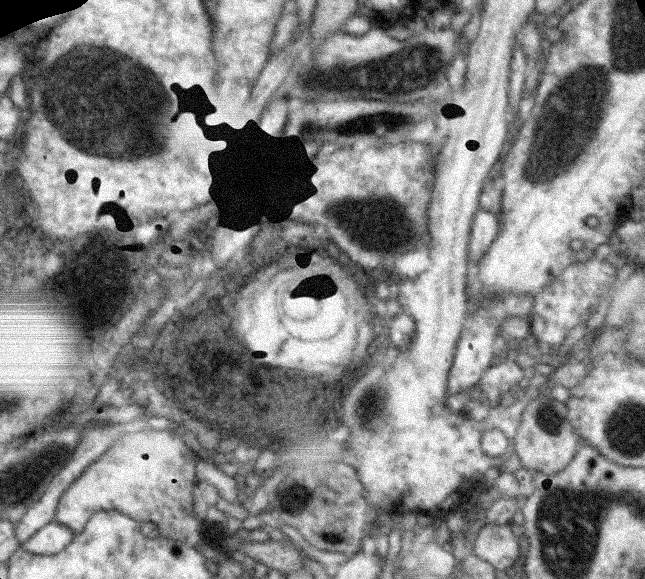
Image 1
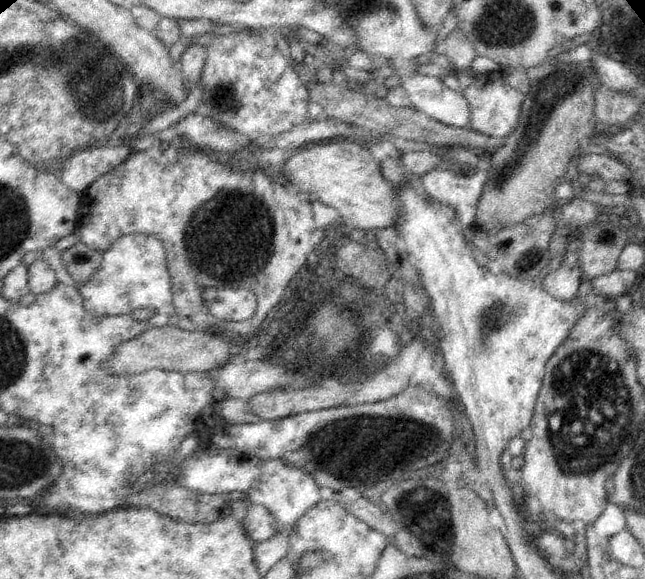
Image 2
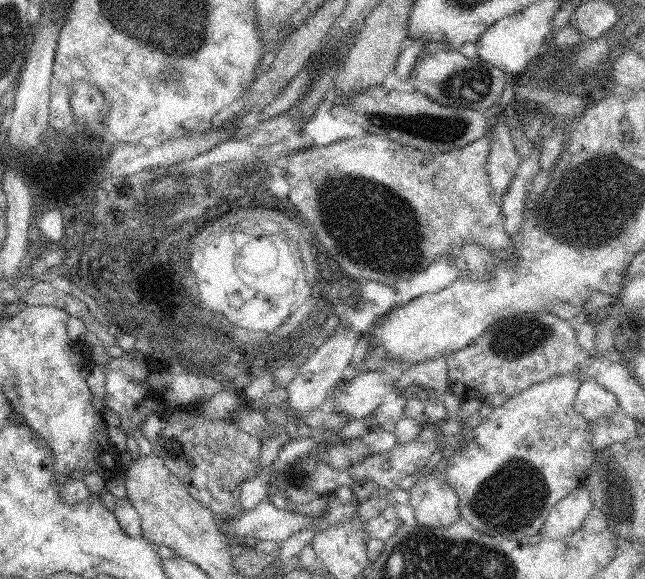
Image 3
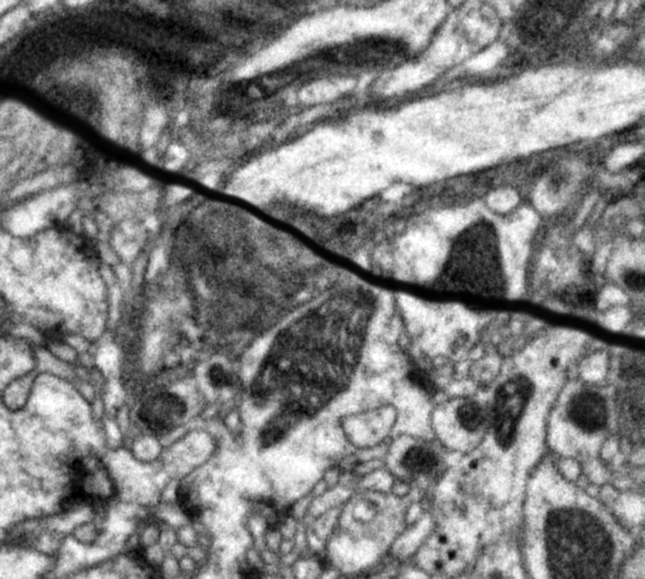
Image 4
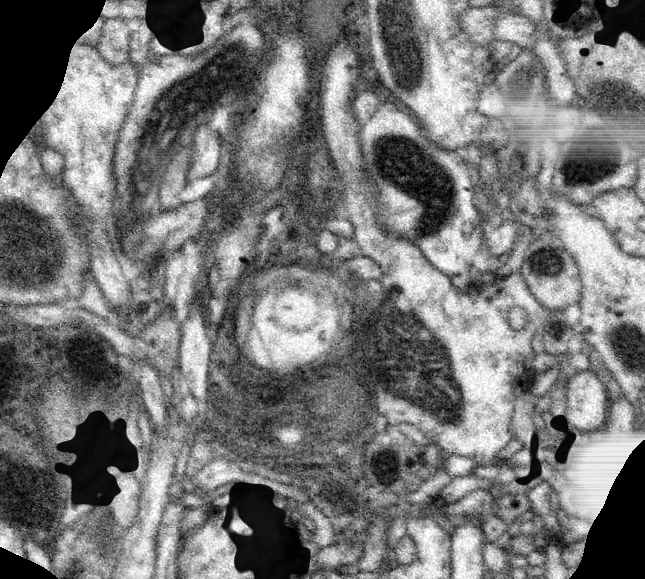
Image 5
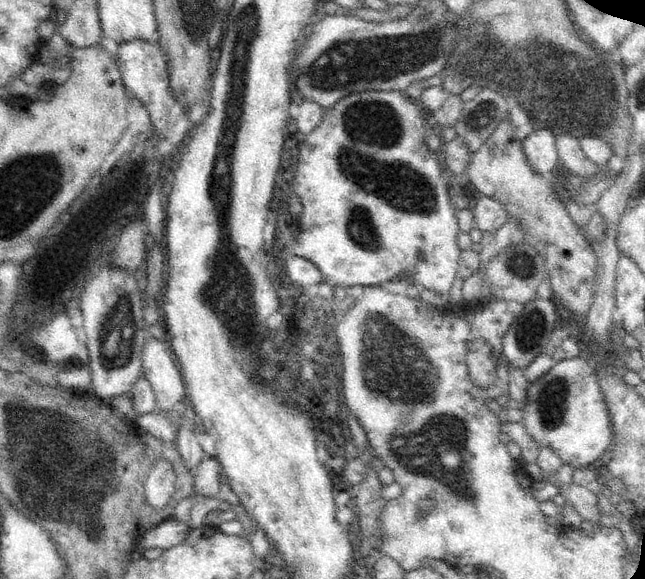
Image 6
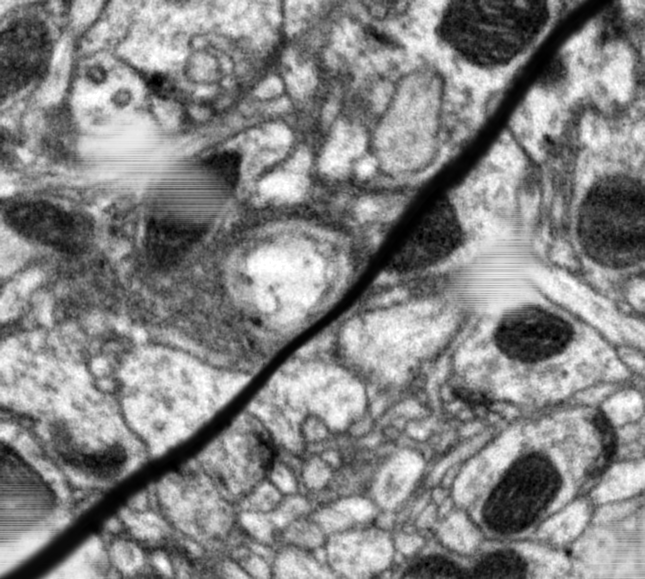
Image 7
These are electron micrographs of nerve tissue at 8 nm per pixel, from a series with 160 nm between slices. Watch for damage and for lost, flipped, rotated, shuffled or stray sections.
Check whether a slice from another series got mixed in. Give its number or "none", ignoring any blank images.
none

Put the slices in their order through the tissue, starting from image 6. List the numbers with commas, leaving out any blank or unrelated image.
6, 4, 5, 1, 3, 7, 2

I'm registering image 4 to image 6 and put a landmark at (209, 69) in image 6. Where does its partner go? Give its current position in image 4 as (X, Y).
(497, 70)

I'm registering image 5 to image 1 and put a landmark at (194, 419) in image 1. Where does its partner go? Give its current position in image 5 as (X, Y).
(260, 463)

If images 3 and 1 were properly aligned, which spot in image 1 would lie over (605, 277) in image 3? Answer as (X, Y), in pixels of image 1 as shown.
(628, 184)

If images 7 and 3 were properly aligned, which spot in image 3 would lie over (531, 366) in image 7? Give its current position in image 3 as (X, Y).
(512, 369)

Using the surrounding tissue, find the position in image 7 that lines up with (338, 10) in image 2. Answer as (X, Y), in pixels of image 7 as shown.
(524, 473)

